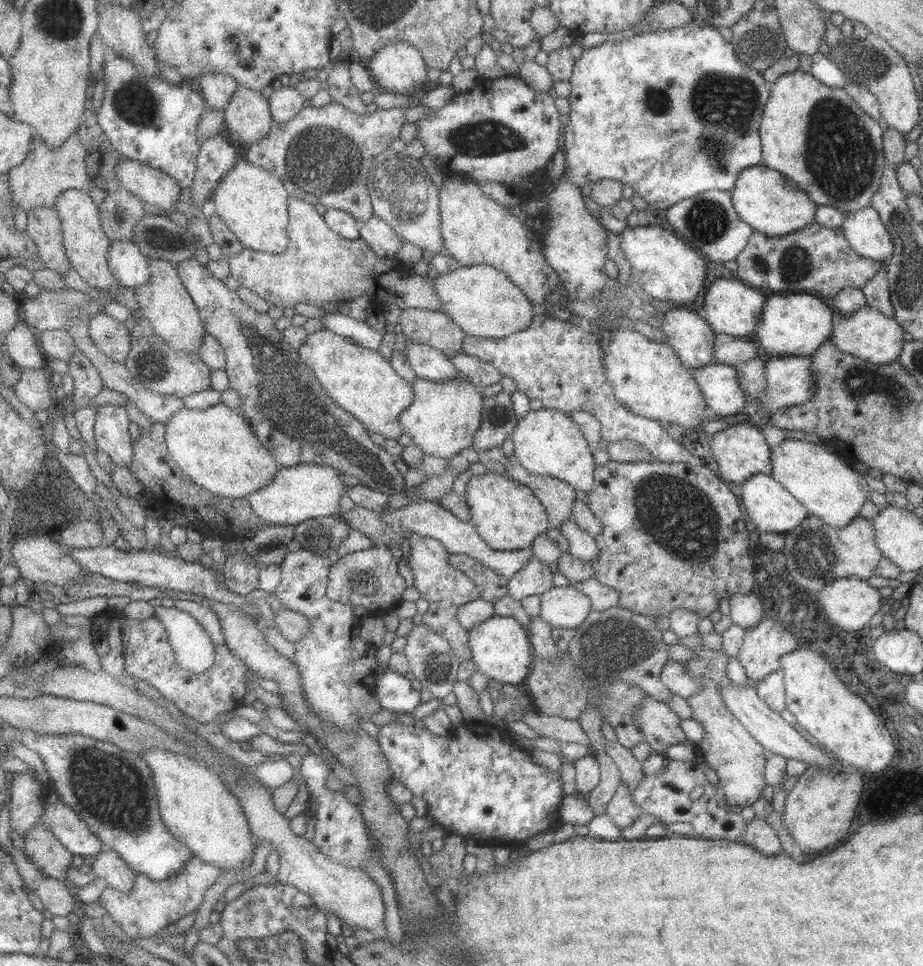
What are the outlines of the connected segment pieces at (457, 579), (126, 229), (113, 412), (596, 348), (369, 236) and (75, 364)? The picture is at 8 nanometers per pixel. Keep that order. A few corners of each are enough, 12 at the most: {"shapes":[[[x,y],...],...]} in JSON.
{"shapes":[[[416,532],[409,564],[431,603],[424,622],[474,659],[459,616],[481,586],[441,540]],[[123,186],[100,207],[114,242],[135,238],[146,203]],[[100,407],[98,448],[122,468],[136,460],[128,410]],[[542,311],[506,339],[468,334],[544,408],[592,414],[604,441],[688,463],[659,420],[614,396],[599,339]],[[378,215],[364,223],[364,240],[397,258],[407,240]],[[84,353],[70,364],[76,409],[86,408],[106,387]]]}

